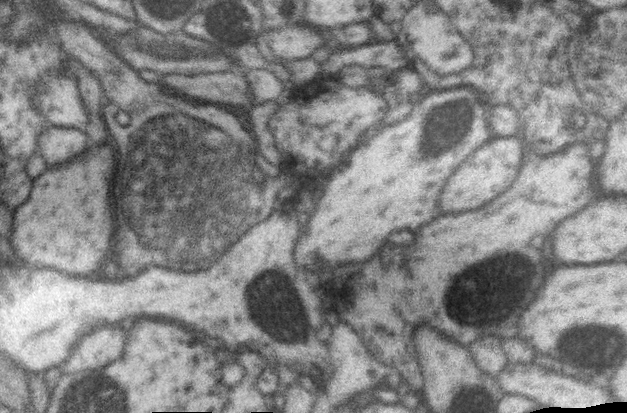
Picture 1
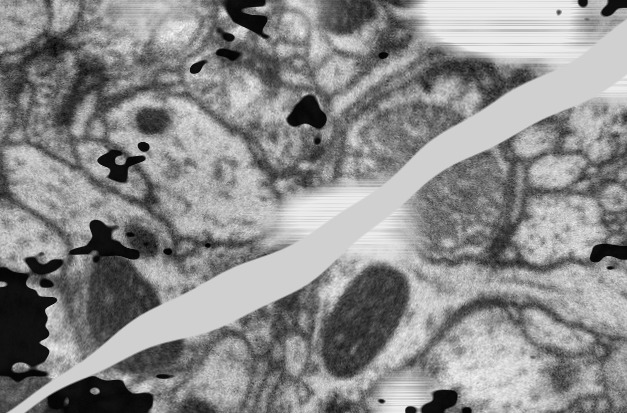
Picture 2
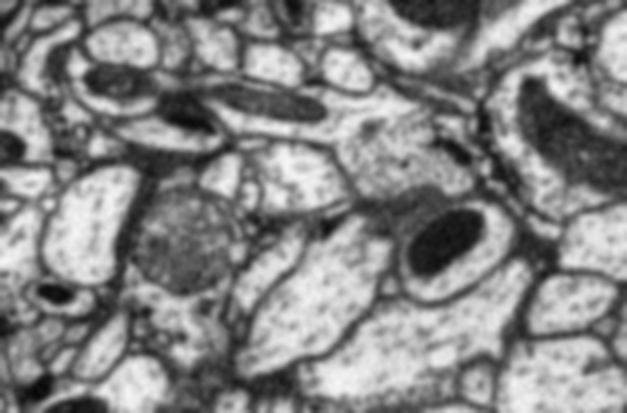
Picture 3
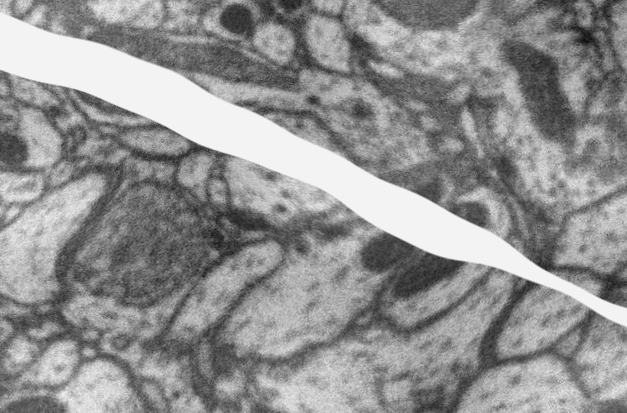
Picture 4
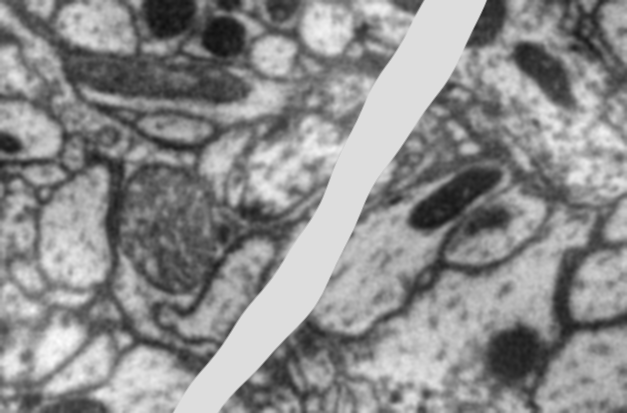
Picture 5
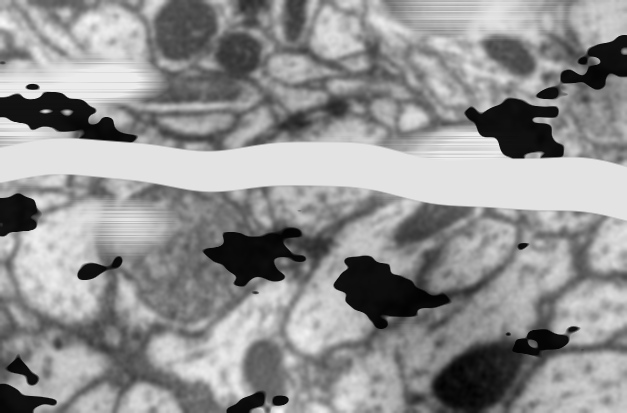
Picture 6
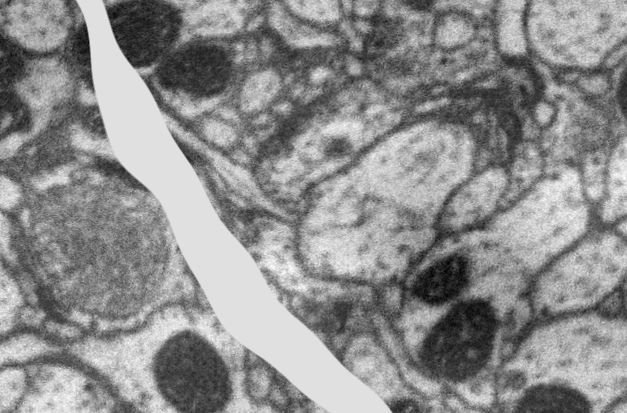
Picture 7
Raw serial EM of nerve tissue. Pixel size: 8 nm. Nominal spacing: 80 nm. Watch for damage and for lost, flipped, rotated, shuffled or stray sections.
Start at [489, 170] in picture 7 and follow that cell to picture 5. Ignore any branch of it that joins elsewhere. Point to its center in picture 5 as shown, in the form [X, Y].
[509, 220]

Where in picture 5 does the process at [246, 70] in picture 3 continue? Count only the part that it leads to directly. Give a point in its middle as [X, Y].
[275, 55]

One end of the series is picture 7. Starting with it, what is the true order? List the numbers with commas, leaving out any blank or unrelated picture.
7, 2, 1, 6, 5, 4, 3

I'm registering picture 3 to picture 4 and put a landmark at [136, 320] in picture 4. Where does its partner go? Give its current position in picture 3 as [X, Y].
[179, 314]

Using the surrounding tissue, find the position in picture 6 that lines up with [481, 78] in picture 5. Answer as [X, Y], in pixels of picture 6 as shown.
[445, 61]

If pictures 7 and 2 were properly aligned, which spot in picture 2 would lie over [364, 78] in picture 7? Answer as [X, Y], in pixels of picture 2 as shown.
[211, 32]

